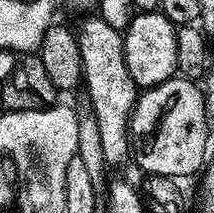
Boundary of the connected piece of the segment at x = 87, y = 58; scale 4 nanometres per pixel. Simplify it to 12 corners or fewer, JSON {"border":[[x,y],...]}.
{"border":[[100,16],[75,33],[105,161],[130,157],[139,87],[122,31]]}

